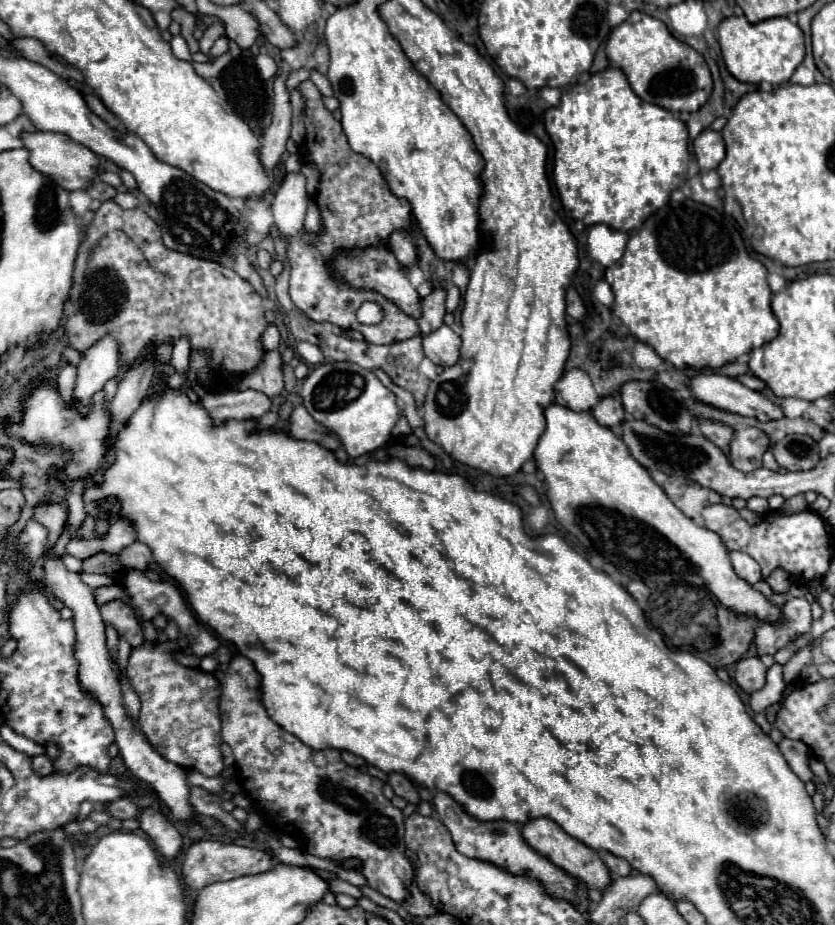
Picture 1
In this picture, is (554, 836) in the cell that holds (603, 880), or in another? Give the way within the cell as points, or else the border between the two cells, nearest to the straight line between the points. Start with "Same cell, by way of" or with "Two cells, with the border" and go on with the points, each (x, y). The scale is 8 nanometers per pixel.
Same cell, by way of (586, 873), (561, 840)

